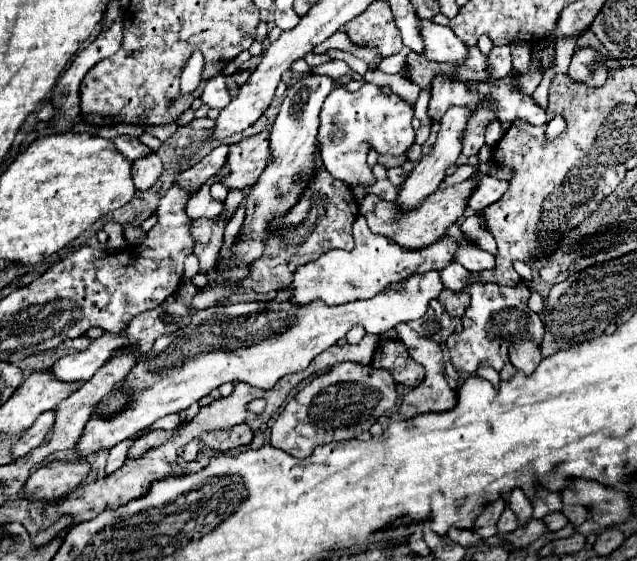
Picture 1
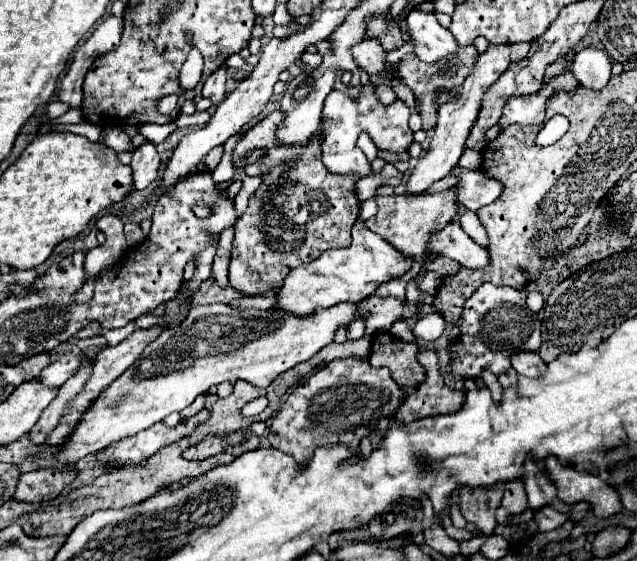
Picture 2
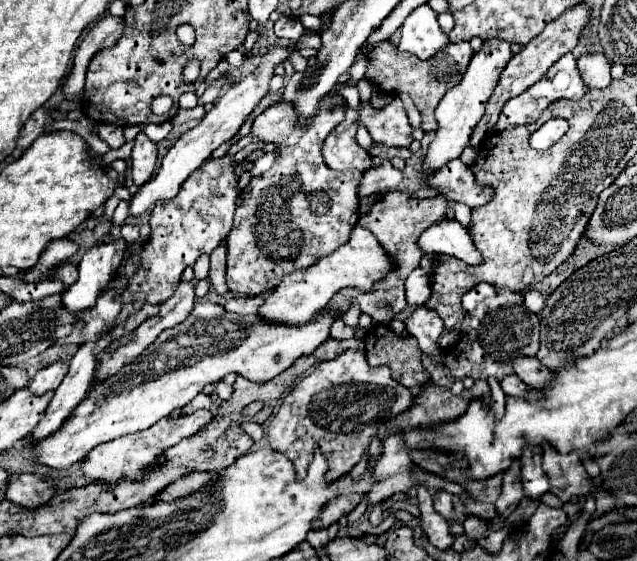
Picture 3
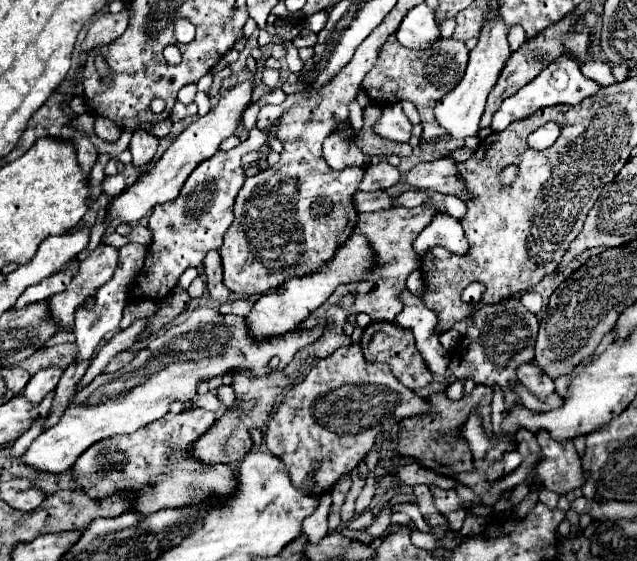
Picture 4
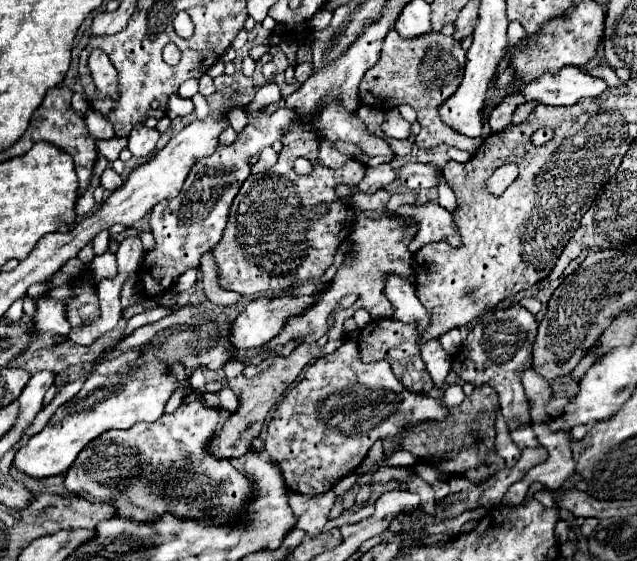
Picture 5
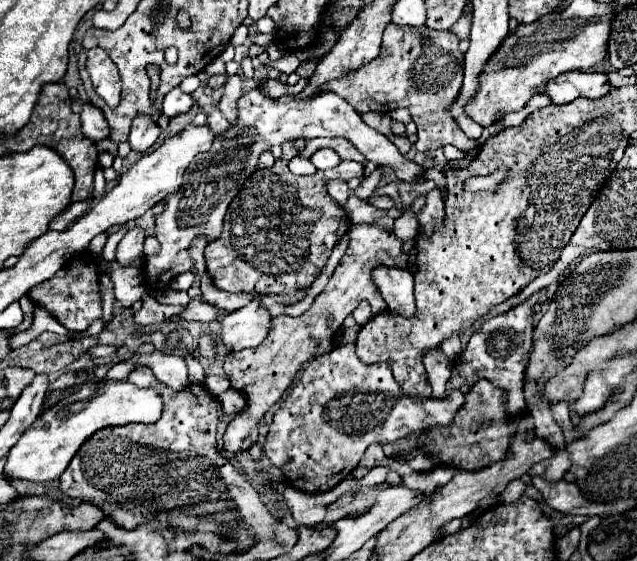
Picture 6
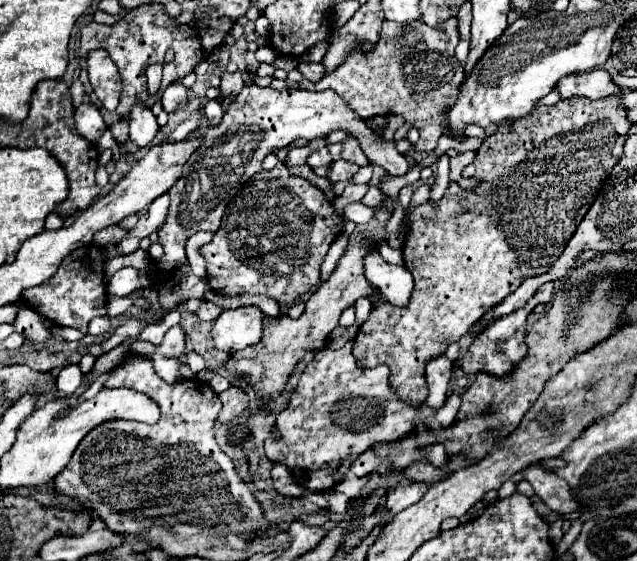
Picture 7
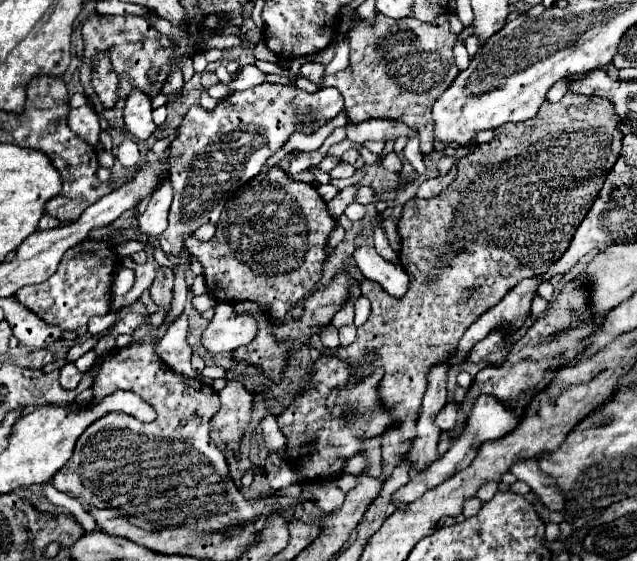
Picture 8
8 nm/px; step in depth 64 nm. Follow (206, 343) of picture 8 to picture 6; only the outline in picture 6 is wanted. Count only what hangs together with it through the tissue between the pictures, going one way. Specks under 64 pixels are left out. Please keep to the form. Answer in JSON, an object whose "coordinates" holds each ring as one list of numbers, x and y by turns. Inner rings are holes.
{"coordinates":[[260,302,228,312,220,322,220,342,232,350,258,346,268,334,270,314]]}

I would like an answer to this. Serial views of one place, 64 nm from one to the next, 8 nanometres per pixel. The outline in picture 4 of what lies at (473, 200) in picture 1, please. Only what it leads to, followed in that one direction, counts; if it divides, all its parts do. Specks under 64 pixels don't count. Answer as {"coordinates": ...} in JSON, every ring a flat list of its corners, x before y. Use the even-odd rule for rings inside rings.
{"coordinates":[[450,158,420,162,406,174,406,184,414,190,434,190,440,194,454,194,460,200,468,200,462,182,456,176,456,162]]}

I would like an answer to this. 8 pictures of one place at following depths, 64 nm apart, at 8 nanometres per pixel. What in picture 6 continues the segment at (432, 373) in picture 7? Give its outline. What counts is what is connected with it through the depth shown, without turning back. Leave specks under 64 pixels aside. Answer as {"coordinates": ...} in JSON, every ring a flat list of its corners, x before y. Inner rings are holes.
{"coordinates":[[432,350,424,356,424,366,428,372,428,382,432,386,432,398,440,400,446,394,446,384,452,374,452,362,442,350]]}

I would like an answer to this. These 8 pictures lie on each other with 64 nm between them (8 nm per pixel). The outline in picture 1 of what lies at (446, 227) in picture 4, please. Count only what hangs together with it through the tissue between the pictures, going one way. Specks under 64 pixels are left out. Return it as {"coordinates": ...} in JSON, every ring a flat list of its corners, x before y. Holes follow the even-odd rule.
{"coordinates":[[452,224,446,228,446,236,456,240,458,248,454,254,454,260,460,262,468,272,480,272,480,270,488,270,494,268,494,256,482,248,478,248,472,240,468,240,458,224]]}

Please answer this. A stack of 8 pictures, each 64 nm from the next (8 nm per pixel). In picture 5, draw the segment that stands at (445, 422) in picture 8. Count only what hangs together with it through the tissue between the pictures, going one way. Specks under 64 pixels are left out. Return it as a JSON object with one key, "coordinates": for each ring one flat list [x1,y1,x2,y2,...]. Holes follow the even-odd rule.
{"coordinates":[[348,340,336,352,322,356,314,364,310,364,304,378,284,396,268,426,264,450,280,466,282,476,290,490,306,496,318,496,332,490,336,480,342,480,344,476,352,474,376,440,394,438,406,426,416,426,420,422,428,422,428,420,442,422,450,416,452,408,462,404,462,400,464,400,464,392,462,386,458,384,448,386,440,400,424,394,408,392,400,384,400,380,392,374,388,362,380,360,380,362,364,364,358,354,358,344]]}

